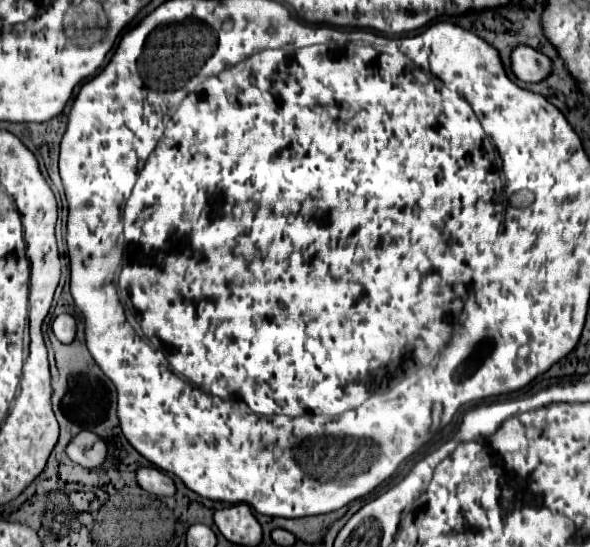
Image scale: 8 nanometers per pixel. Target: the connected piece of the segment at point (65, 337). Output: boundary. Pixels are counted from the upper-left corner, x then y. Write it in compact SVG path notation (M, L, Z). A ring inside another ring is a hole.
M63 313L53 321L53 333L61 343L71 343L75 339L75 331L75 317L69 313Z

